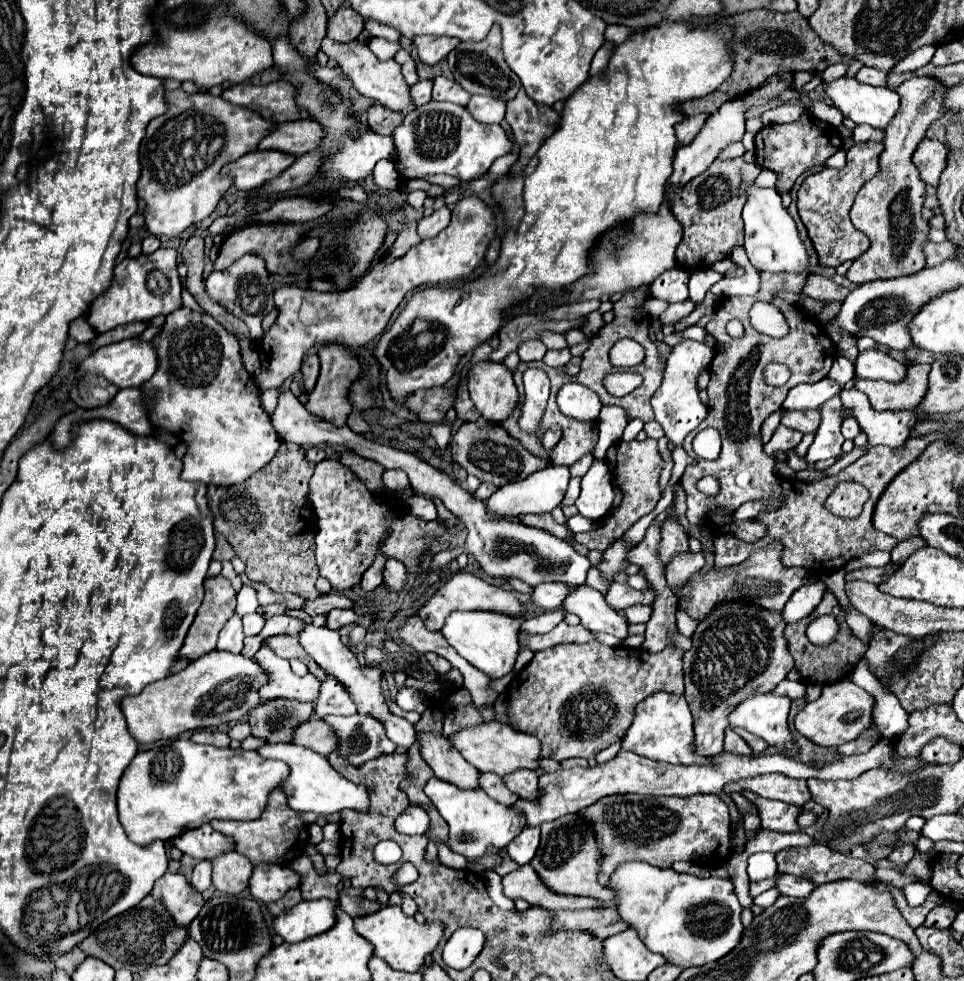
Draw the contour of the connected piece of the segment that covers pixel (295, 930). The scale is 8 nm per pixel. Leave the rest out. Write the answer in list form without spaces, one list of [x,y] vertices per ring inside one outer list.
[[[314,900],[314,902],[300,902],[272,920],[272,928],[284,942],[302,942],[310,936],[322,934],[332,928],[334,924],[334,906],[332,900]]]

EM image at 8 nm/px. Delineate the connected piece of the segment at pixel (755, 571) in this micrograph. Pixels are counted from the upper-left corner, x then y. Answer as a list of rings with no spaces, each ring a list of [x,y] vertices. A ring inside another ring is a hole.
[[[772,542],[766,548],[760,548],[756,552],[752,552],[752,556],[738,564],[732,566],[728,570],[710,570],[706,574],[694,574],[684,588],[680,588],[678,596],[690,596],[690,602],[680,602],[680,608],[684,608],[690,616],[694,618],[704,618],[710,608],[714,608],[716,602],[720,600],[738,600],[738,598],[754,598],[756,604],[768,608],[768,610],[782,610],[786,600],[790,598],[790,594],[800,588],[806,582],[812,582],[814,578],[810,578],[808,572],[800,570],[800,568],[784,568],[780,562],[780,554],[778,554],[778,546],[782,546],[780,542]]]

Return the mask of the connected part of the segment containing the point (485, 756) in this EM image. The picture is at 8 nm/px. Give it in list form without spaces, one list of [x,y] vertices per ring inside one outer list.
[[[498,720],[466,726],[448,736],[448,740],[462,754],[462,758],[480,772],[494,772],[498,776],[504,776],[506,772],[514,772],[518,768],[530,768],[530,770],[538,768],[538,756],[540,756],[538,740],[534,736],[516,732],[508,724],[502,724]]]

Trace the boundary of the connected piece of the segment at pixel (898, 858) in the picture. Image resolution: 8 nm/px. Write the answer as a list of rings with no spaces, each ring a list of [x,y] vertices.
[[[902,840],[902,844],[900,844],[900,846],[896,846],[888,858],[890,858],[892,862],[900,864],[898,872],[902,872],[902,870],[904,870],[904,866],[908,864],[908,860],[912,860],[914,852],[916,852],[916,848],[912,848],[912,844],[908,844],[908,842],[904,842],[904,840]]]

